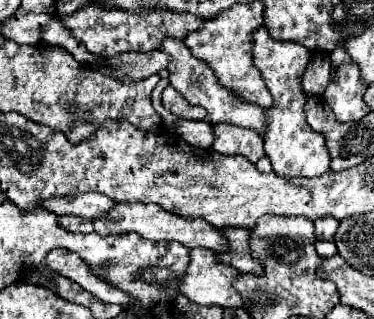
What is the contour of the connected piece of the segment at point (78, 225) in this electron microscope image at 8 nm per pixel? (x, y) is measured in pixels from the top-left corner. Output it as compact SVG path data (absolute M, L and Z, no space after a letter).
M60 216L58 222L68 232L84 232L84 234L88 234L88 232L94 230L94 222L88 220L88 218L80 218L80 216Z

